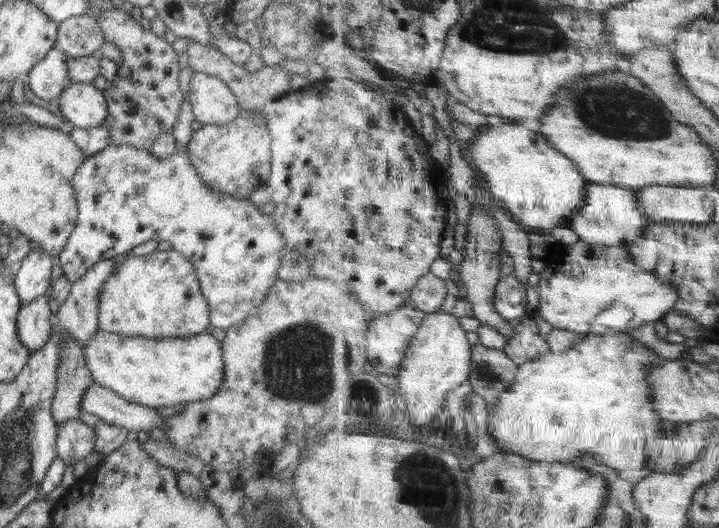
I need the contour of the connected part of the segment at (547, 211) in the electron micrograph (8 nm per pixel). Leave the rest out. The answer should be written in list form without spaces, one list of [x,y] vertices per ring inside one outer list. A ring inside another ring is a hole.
[[[515,122],[498,126],[488,125],[478,131],[477,139],[471,143],[472,159],[477,170],[482,172],[488,193],[504,202],[504,206],[528,228],[551,230],[557,226],[569,226],[569,220],[583,203],[587,186],[592,183],[580,172],[576,161],[561,150],[554,148],[547,136],[529,130]]]

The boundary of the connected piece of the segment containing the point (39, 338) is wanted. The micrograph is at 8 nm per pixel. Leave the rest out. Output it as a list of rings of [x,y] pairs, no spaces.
[[[46,294],[25,302],[20,307],[16,319],[17,333],[20,343],[30,350],[30,353],[37,353],[48,343],[53,332],[51,314]]]

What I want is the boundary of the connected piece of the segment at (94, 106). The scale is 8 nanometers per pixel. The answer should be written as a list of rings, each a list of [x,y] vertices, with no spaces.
[[[72,83],[60,93],[55,110],[80,128],[100,126],[108,116],[105,96],[93,83]]]

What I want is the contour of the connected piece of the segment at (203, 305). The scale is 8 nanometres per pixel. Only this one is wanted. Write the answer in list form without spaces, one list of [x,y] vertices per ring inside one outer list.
[[[156,248],[150,254],[142,256],[129,255],[122,263],[115,263],[115,267],[112,269],[111,274],[108,275],[103,288],[100,289],[99,294],[99,329],[109,333],[120,333],[122,336],[143,336],[144,338],[176,338],[176,337],[189,337],[195,334],[204,333],[206,328],[210,325],[208,303],[202,294],[199,287],[199,280],[196,276],[196,269],[194,265],[181,255],[181,252],[176,250],[159,250]]]

